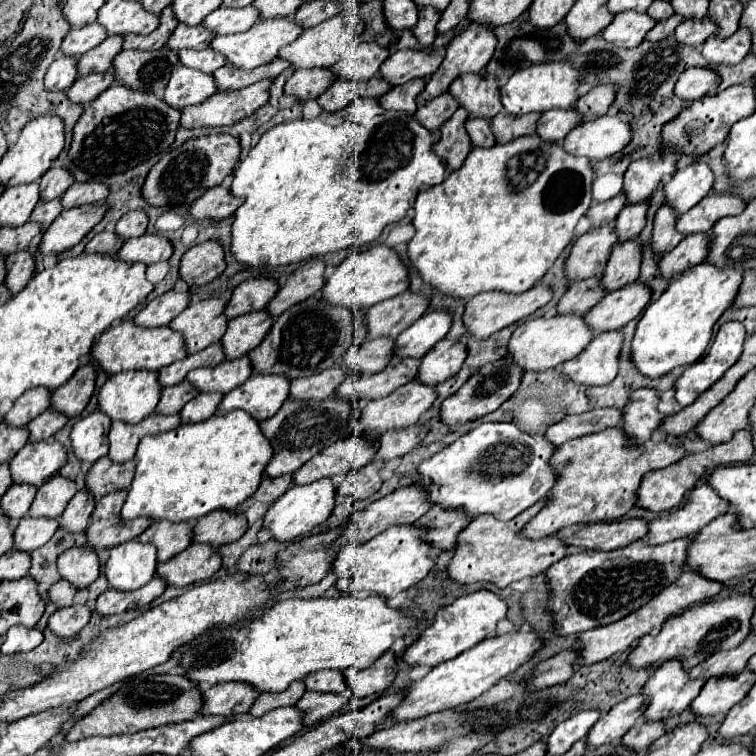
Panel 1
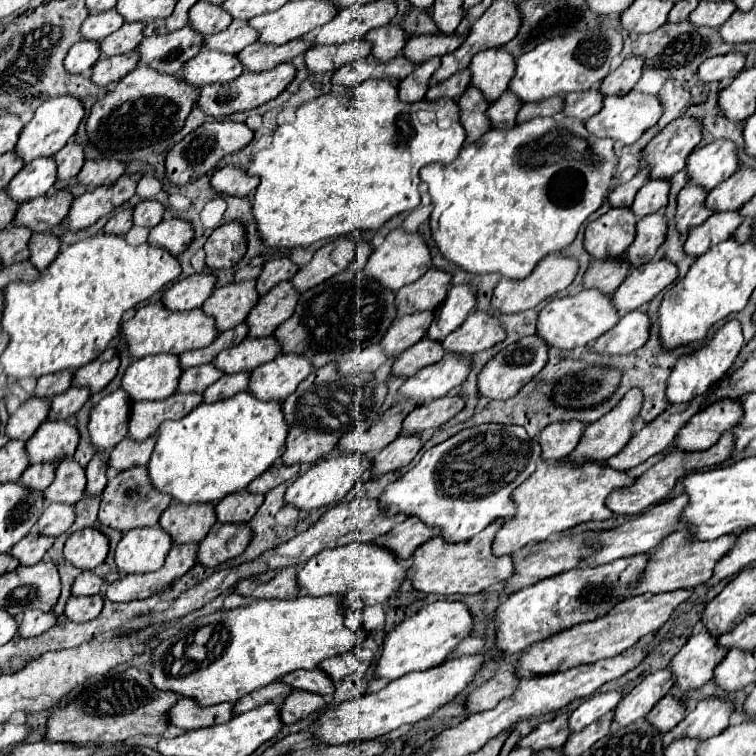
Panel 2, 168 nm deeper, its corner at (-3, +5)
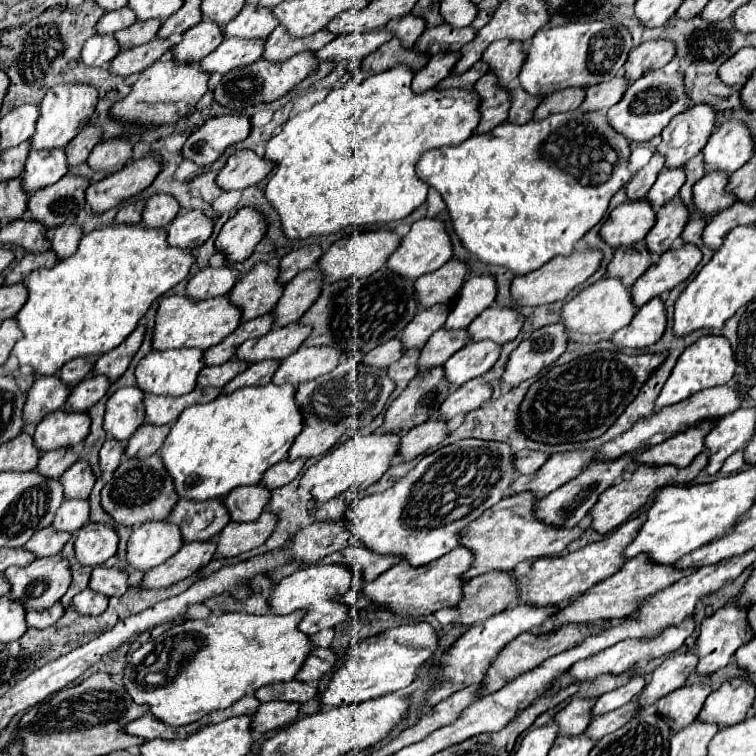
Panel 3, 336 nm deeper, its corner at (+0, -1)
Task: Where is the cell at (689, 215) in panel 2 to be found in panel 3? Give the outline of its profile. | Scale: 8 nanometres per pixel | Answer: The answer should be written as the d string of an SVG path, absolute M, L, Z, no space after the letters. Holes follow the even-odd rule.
M719 171L707 173L701 181L697 181L693 185L693 205L695 205L695 209L701 215L711 217L711 215L721 213L723 209L731 207L735 203L735 197L725 193L725 185L727 185L725 173L719 173Z

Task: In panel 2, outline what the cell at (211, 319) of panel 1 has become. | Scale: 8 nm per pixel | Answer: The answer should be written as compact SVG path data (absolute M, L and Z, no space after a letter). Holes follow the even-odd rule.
M256 279L234 281L214 289L214 295L206 299L202 309L216 319L218 331L228 331L248 317L258 299L260 295L256 291Z

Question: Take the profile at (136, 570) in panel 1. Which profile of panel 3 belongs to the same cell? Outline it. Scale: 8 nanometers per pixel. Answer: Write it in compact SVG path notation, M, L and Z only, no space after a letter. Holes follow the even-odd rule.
M151 521L133 529L127 541L127 563L133 569L149 571L181 549L181 533L177 525L165 521Z

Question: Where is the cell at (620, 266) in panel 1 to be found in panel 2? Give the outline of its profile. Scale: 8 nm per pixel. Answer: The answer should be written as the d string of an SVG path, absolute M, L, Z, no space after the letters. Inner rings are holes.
M660 213L646 215L638 221L636 239L634 239L632 247L628 247L628 251L626 251L626 259L632 263L632 267L644 265L654 257L656 249L666 239L666 229L668 229L668 221Z

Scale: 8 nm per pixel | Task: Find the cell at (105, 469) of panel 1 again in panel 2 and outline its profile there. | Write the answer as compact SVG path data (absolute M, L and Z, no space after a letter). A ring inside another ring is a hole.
M156 433L150 435L144 441L136 441L130 437L124 437L120 445L114 447L114 451L110 453L110 467L124 471L128 467L138 467L138 465L146 465L152 451L156 445Z

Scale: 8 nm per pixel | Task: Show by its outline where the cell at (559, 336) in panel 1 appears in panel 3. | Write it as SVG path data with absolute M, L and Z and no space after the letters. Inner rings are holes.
M599 279L597 283L585 287L579 295L575 295L561 309L561 323L565 325L567 339L573 343L589 345L603 339L611 339L615 331L625 327L635 315L635 307L631 303L629 289L623 287L619 279Z

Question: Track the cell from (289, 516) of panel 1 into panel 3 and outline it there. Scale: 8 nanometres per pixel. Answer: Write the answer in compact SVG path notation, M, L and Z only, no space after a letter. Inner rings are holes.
M371 433L367 437L353 437L353 439L337 445L335 449L331 449L315 465L311 465L303 473L299 487L307 489L317 503L327 503L329 499L335 499L337 495L341 495L343 491L347 491L351 487L367 489L369 485L379 481L379 477L389 469L389 463L395 457L397 447L399 447L399 435L395 435L395 433L391 433L391 435Z

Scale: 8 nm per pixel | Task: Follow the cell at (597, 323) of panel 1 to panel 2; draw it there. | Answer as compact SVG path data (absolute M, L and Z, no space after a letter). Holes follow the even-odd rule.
M648 261L634 267L626 281L612 295L612 301L620 313L628 313L650 303L664 287L668 287L678 277L678 267L668 261Z

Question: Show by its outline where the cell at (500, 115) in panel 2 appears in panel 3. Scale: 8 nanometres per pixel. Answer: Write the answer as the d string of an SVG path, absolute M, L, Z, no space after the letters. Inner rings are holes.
M515 89L515 91L509 91L511 95L511 107L509 107L509 117L507 117L507 123L527 123L531 119L531 113L533 109L539 105L541 97L533 97L533 95L527 95L523 89Z

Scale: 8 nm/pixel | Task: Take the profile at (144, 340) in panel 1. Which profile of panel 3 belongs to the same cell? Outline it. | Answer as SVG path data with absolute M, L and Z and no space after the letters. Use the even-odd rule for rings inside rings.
M165 297L161 299L157 313L155 313L155 327L151 333L151 347L155 351L167 351L167 349L209 349L217 345L225 335L233 333L239 325L239 309L235 309L229 299L213 297L209 301L191 301L187 297Z

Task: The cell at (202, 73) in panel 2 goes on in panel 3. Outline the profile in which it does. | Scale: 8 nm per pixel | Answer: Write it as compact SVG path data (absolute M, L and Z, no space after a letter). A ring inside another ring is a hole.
M223 39L223 43L211 51L207 57L199 61L199 67L209 75L225 75L233 69L241 69L243 65L251 65L261 59L263 39L261 41L245 41L245 39Z

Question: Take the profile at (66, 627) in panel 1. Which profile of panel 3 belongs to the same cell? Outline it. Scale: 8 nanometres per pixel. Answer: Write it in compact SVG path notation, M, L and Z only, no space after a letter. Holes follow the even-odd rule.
M91 589L81 591L79 595L73 597L73 609L77 609L77 613L81 615L101 615L107 609L107 597L101 593L95 593Z

